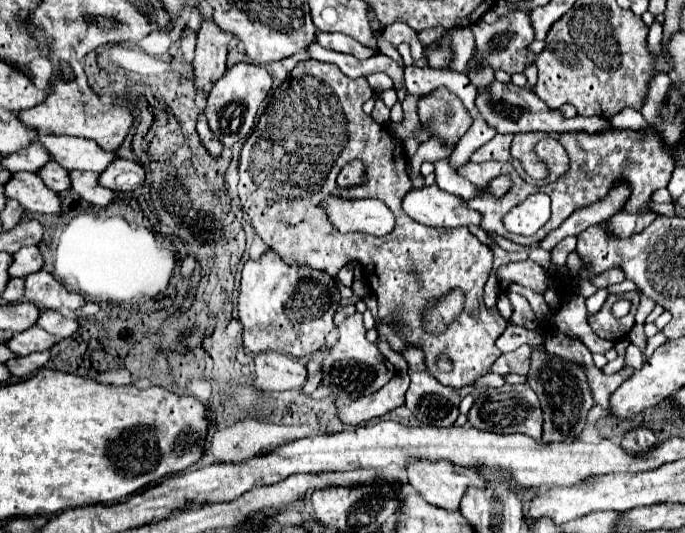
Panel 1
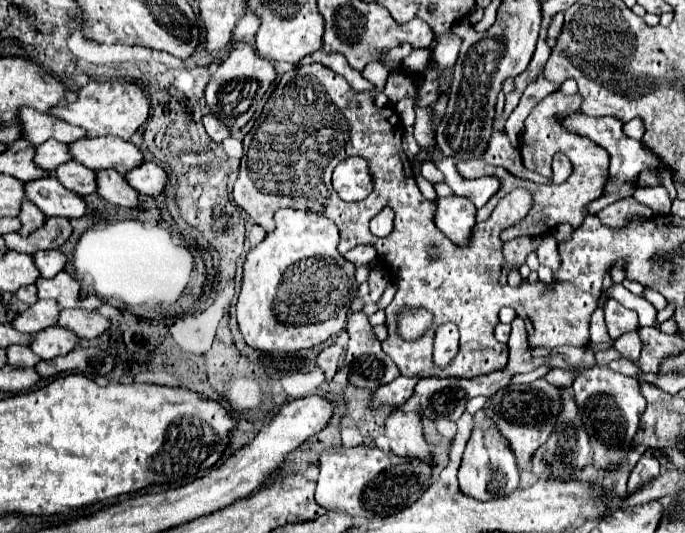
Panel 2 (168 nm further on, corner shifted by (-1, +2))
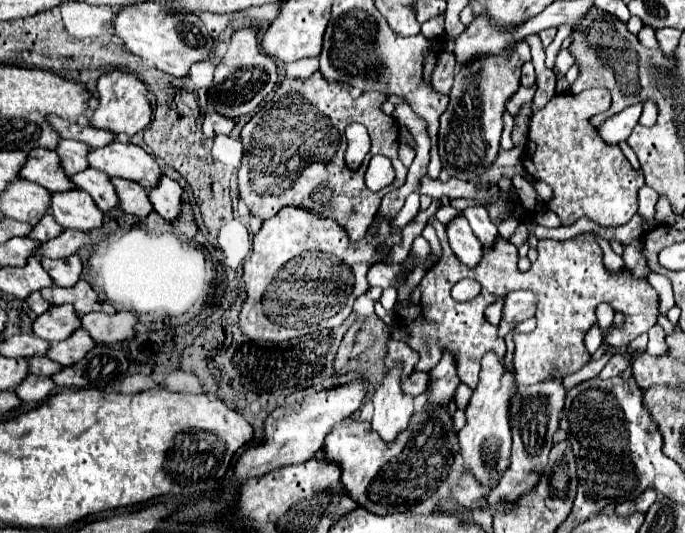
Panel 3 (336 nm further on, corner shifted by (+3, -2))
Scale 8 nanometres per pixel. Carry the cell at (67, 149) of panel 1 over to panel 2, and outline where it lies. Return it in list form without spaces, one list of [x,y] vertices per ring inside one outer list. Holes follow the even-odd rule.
[[[88,137],[68,145],[74,161],[88,169],[116,169],[120,173],[138,167],[144,157],[140,149],[118,137]]]

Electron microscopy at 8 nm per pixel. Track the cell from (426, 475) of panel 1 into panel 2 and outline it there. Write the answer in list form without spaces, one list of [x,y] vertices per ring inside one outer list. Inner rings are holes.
[[[396,409],[386,419],[386,437],[390,439],[390,449],[394,455],[418,459],[430,469],[436,467],[434,453],[424,443],[424,437],[420,433],[420,409],[410,413]]]

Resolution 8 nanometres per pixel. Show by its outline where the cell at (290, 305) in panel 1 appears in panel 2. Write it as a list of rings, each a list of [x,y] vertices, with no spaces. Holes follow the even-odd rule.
[[[280,209],[276,211],[274,219],[276,229],[268,233],[266,239],[246,255],[242,289],[236,303],[236,317],[240,333],[252,349],[296,353],[302,349],[312,349],[344,329],[346,315],[352,303],[350,283],[352,283],[352,295],[356,289],[354,267],[336,249],[338,227],[330,219],[312,211],[296,211],[296,209]]]

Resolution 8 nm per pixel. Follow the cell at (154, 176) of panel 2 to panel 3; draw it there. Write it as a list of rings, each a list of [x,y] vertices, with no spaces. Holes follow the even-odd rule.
[[[162,177],[158,187],[148,189],[148,197],[154,205],[154,211],[166,219],[168,223],[174,223],[180,217],[182,211],[182,189],[180,185],[170,179],[170,177]]]

